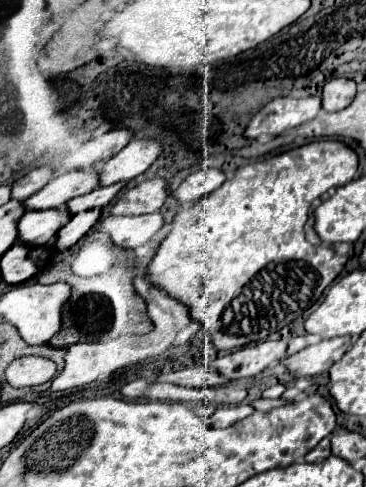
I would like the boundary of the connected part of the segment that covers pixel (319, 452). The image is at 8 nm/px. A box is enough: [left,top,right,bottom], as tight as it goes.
[305,438,331,462]

